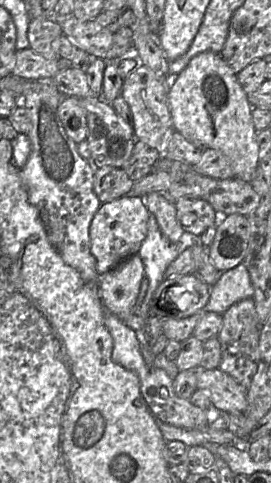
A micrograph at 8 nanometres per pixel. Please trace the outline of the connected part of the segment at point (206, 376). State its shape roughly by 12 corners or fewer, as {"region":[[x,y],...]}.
{"region":[[196,369],[213,413],[245,412],[247,388],[220,369]]}

